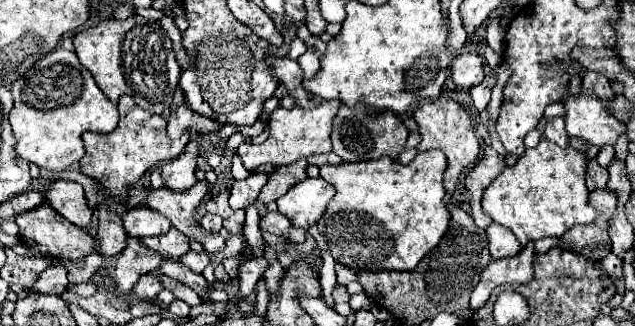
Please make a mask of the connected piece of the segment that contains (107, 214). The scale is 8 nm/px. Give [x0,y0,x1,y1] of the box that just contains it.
[80,95,190,257]

